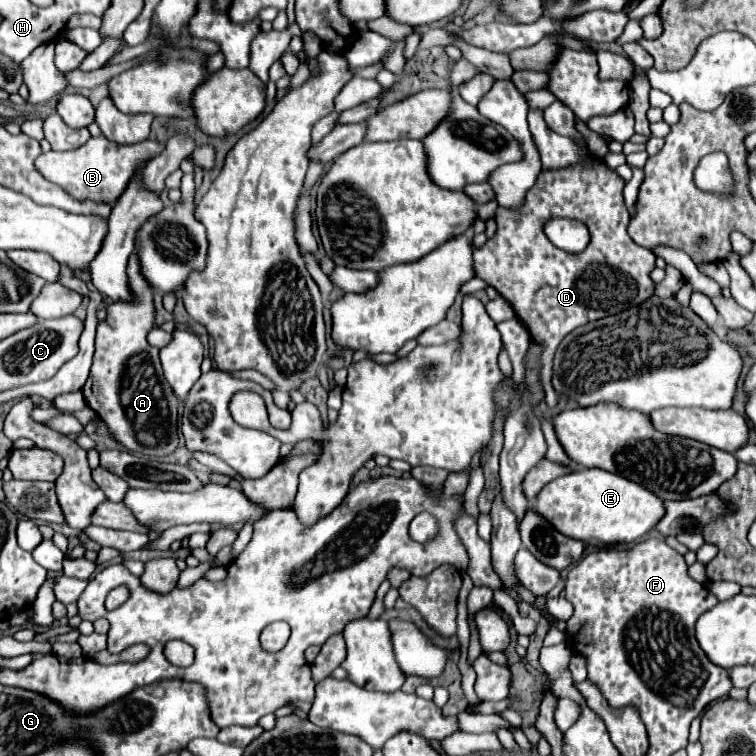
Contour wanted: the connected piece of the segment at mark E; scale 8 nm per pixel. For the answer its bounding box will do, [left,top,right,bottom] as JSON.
[530,469,664,545]

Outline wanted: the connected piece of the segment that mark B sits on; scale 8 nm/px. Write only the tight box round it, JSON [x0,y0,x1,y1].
[36,135,164,203]

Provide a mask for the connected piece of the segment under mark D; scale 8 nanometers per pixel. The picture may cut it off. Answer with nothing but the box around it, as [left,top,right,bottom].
[474,141,656,407]

